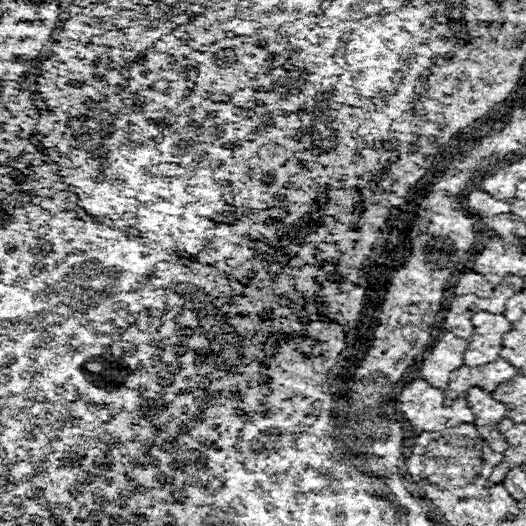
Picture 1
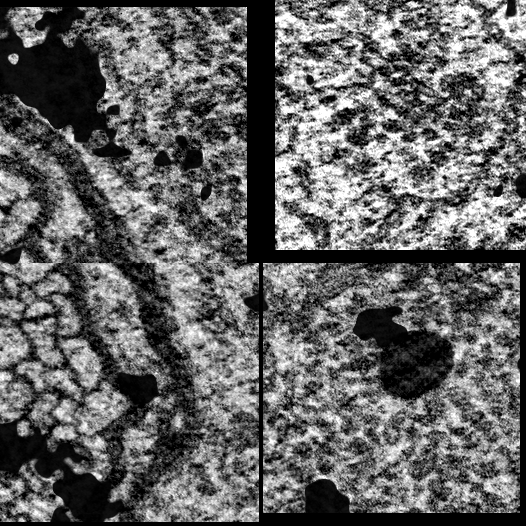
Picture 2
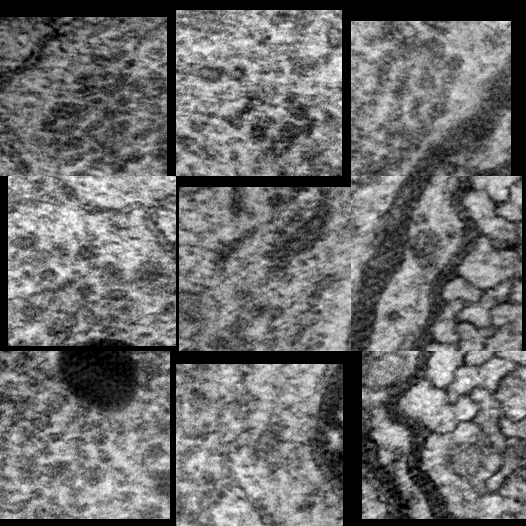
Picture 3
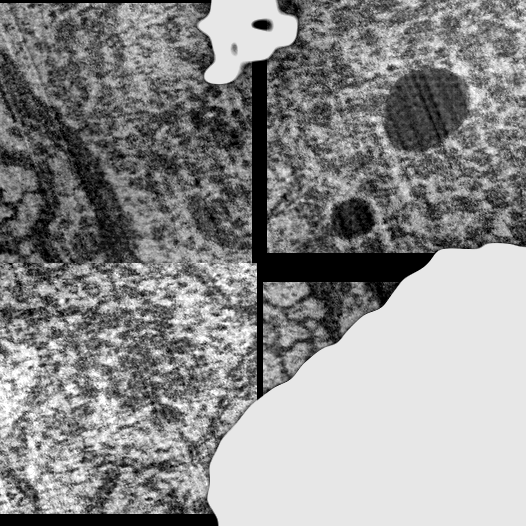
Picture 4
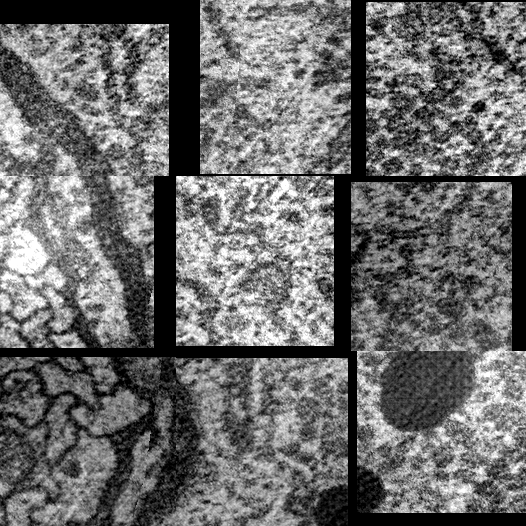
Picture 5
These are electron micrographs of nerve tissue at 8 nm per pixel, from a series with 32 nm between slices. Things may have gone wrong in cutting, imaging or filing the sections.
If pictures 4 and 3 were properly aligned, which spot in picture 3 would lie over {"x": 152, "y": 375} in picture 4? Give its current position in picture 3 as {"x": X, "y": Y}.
{"x": 94, "y": 140}

